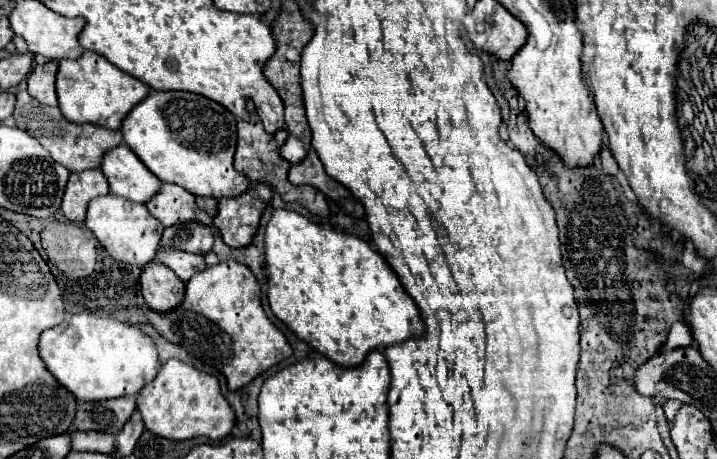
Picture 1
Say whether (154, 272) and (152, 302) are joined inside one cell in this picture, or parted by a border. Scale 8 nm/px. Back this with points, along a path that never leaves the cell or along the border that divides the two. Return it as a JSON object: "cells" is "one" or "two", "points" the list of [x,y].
{"cells":"one","points":[[152,284],[157,298]]}

